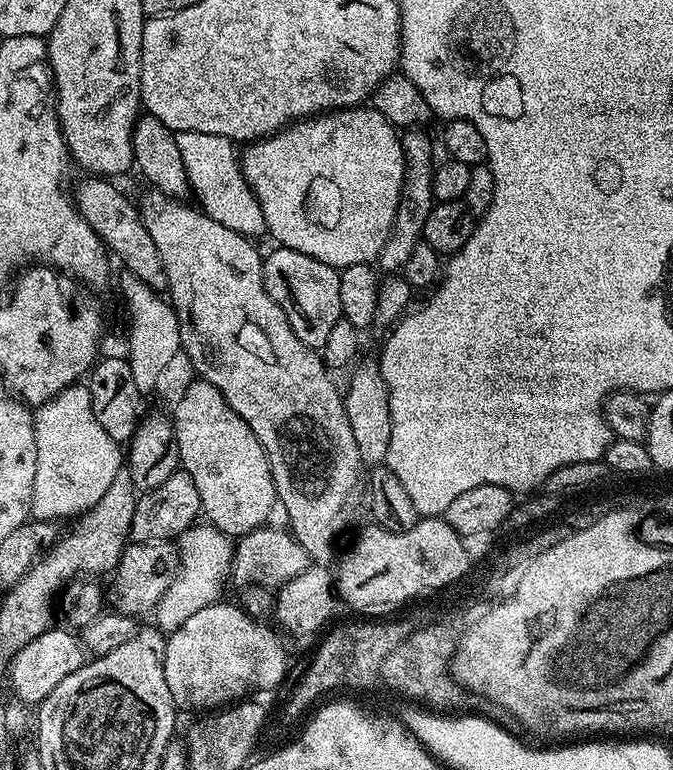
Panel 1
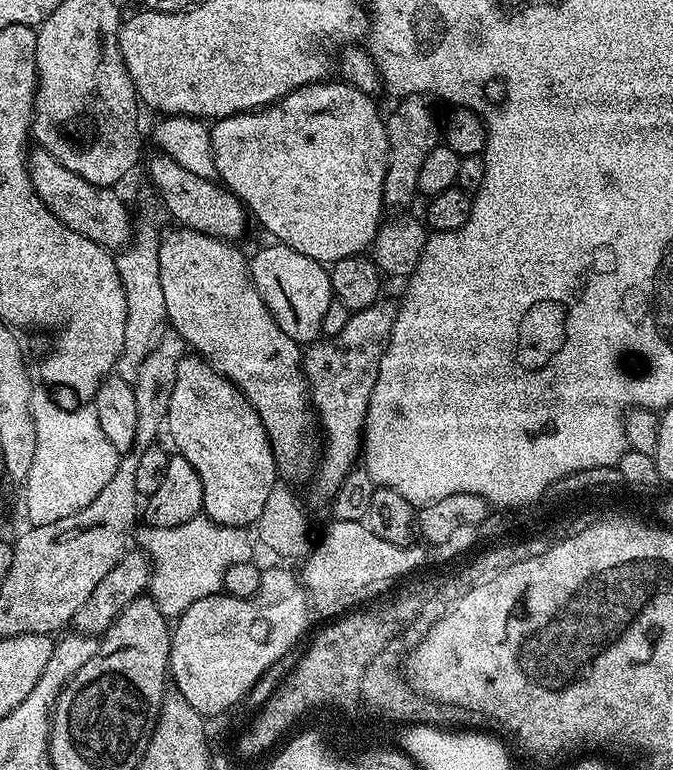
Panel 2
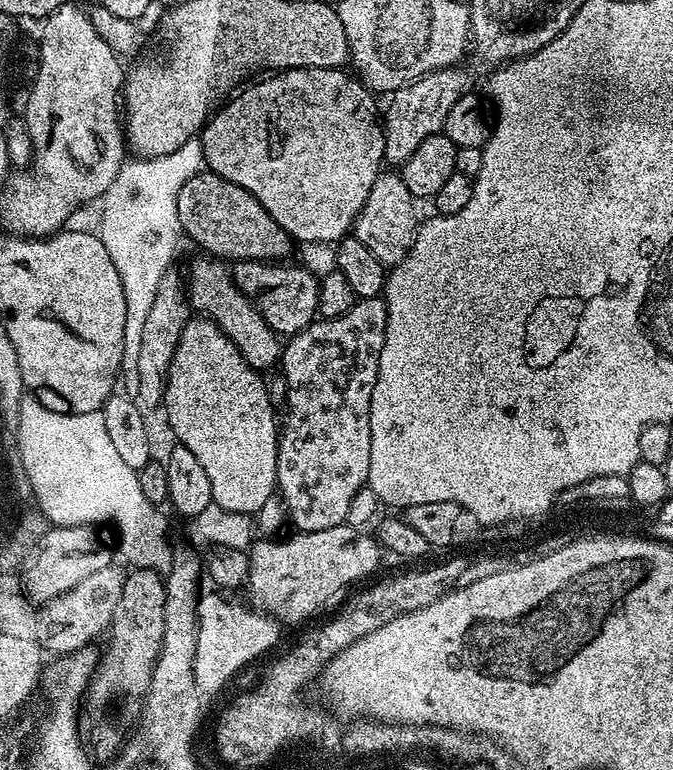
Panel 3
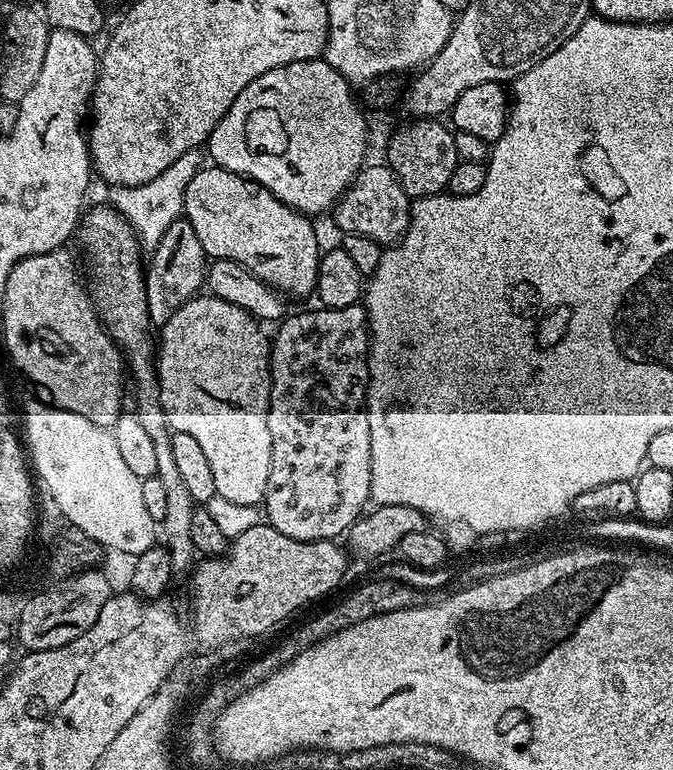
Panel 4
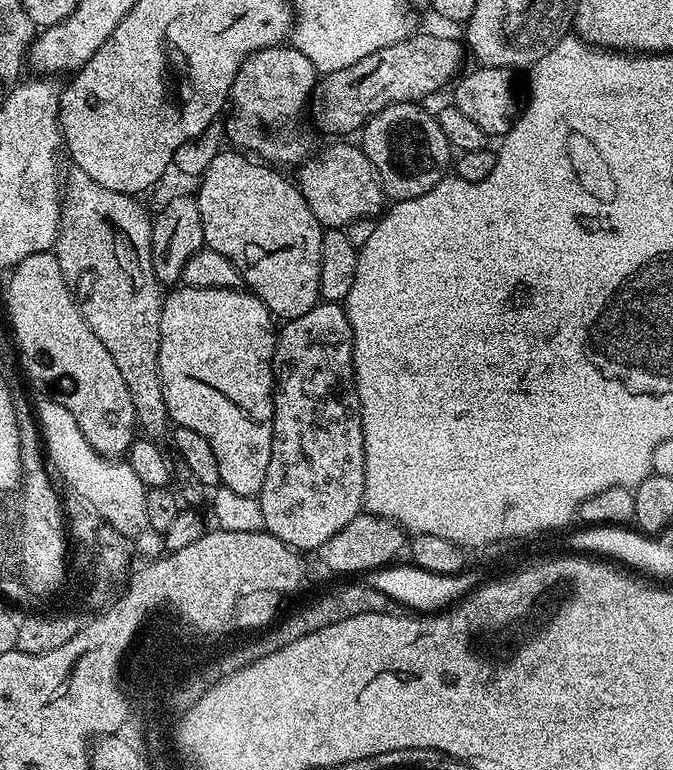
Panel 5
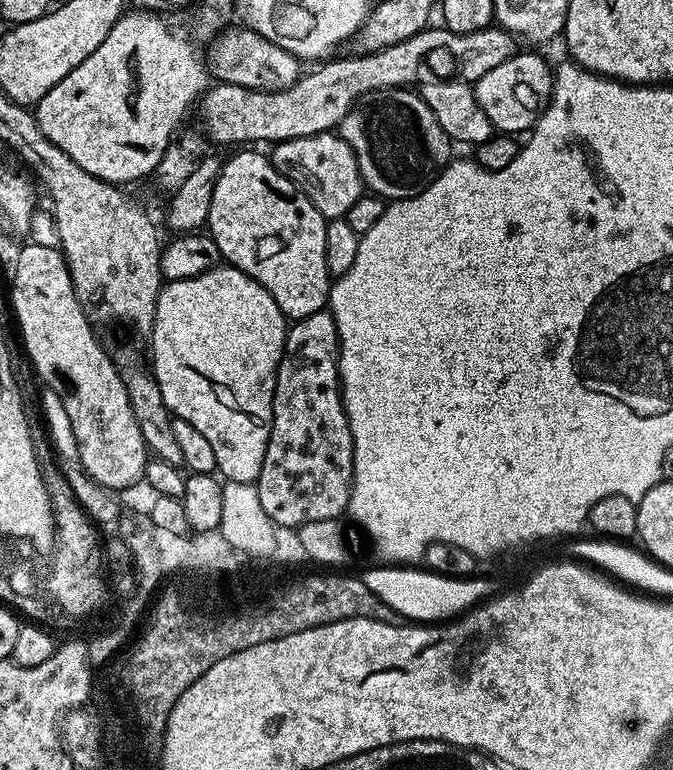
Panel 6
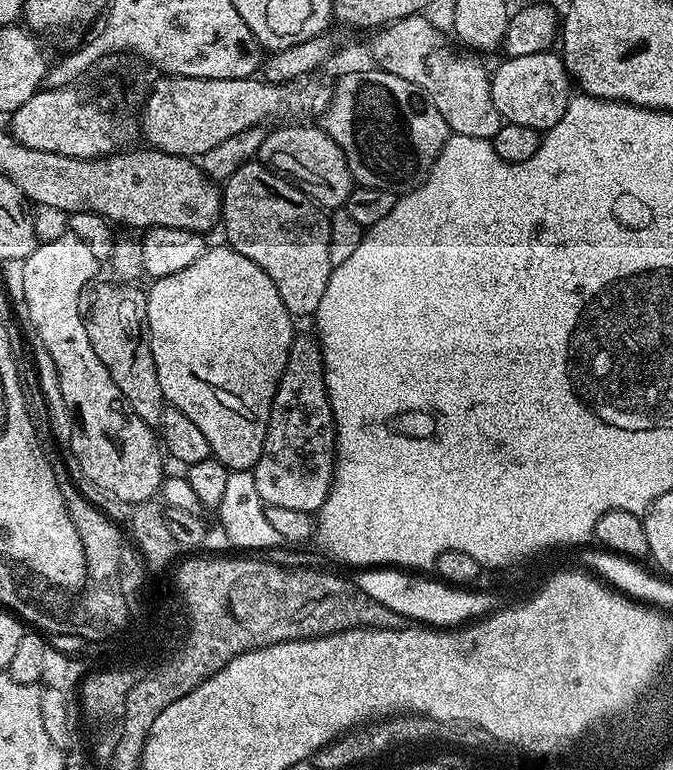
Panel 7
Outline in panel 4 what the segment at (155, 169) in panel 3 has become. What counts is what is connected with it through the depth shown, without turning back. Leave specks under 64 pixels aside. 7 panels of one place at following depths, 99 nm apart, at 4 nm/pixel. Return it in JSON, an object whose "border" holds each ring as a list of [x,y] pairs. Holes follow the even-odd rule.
{"border":[[[196,150],[182,154],[182,158],[178,158],[178,162],[174,162],[174,166],[162,170],[162,174],[158,174],[158,178],[150,178],[150,182],[146,182],[142,186],[113,187],[111,189],[111,207],[123,214],[145,249],[154,249],[158,246],[158,242],[162,242],[162,234],[166,234],[166,230],[170,227],[168,216],[173,216],[175,220],[181,219],[184,211],[184,187],[202,167],[200,154]]]}

